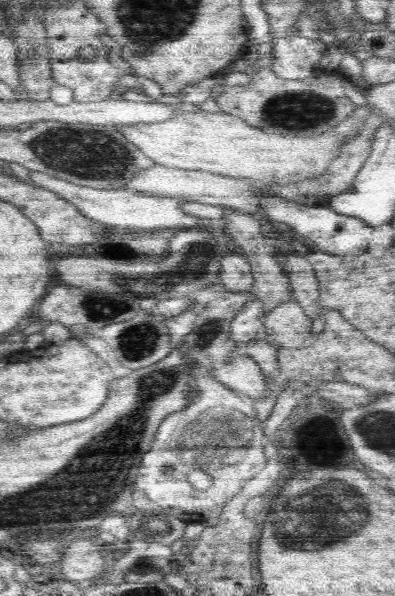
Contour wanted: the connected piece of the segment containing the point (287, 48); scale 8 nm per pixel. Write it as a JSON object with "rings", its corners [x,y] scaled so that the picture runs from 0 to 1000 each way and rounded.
{"rings":[[[744,55],[694,64],[689,117],[711,134],[770,134],[805,117],[805,106],[830,81],[815,67],[772,64]]]}

